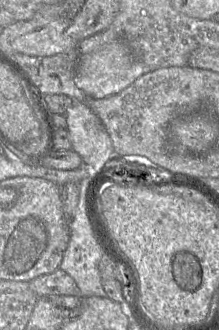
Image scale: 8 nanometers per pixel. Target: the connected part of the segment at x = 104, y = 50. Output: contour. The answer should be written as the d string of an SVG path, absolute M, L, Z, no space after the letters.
M112 28L90 36L78 45L80 56L74 80L88 98L103 99L118 94L151 71L133 55L128 44Z

